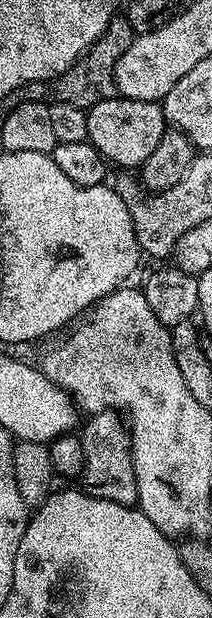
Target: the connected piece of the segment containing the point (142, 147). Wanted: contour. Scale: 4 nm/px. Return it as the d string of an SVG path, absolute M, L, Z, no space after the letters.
M115 97L92 105L86 111L88 133L87 140L106 158L107 164L114 163L118 169L138 169L160 145L160 137L168 130L168 124L162 112L161 102L132 101Z

